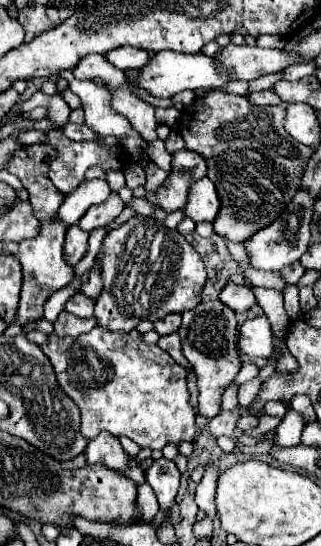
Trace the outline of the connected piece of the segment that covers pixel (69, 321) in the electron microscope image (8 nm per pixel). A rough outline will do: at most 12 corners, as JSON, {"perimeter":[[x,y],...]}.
{"perimeter":[[61,312],[55,322],[55,334],[77,336],[97,326],[95,318],[83,320]]}

